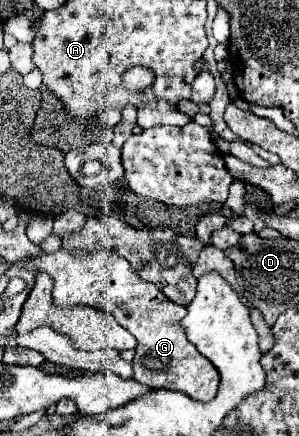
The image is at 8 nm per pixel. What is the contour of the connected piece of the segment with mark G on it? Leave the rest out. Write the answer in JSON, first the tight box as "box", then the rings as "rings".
{"box":[24,249,218,401],"rings":[[[60,249],[50,255],[42,255],[24,263],[24,269],[44,271],[54,279],[52,301],[60,307],[88,305],[110,313],[124,329],[128,329],[138,345],[132,361],[134,379],[142,385],[154,389],[174,389],[190,395],[196,401],[210,401],[218,391],[218,371],[216,367],[192,347],[180,327],[186,307],[172,303],[156,285],[142,281],[124,257],[118,257],[112,251],[88,253],[82,259],[76,259],[66,249]]]}

